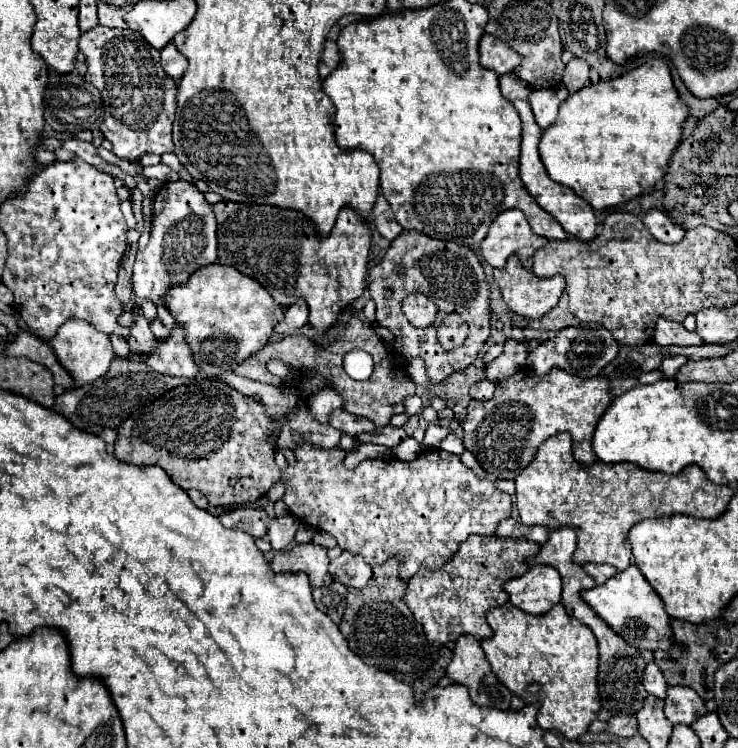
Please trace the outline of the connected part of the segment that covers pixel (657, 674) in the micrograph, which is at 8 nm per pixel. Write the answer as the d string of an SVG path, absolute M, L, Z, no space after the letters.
M656 664L646 666L646 670L644 670L644 688L656 698L666 698L668 682L664 680L664 676L662 676L662 672Z

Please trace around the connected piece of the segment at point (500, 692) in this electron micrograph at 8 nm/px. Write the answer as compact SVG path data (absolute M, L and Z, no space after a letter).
M460 636L454 658L446 668L446 676L470 690L470 698L478 706L510 708L512 692L494 676L480 642L474 636Z

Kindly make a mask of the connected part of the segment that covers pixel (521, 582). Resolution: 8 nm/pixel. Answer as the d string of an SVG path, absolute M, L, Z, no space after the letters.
M532 566L524 576L508 580L504 588L516 608L540 616L560 602L562 582L554 568Z

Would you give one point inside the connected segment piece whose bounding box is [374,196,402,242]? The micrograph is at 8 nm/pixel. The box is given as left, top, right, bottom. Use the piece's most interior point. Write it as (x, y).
(383, 218)

